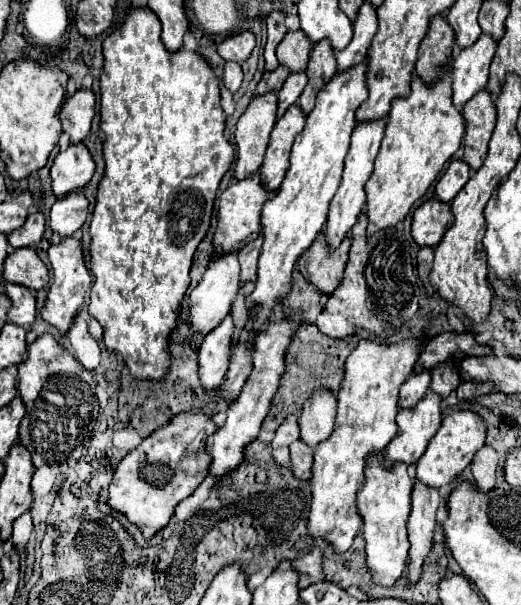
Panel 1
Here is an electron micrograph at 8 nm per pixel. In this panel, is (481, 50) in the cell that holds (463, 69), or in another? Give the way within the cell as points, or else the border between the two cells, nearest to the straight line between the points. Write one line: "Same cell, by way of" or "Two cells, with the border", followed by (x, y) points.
Same cell, by way of (463, 68)

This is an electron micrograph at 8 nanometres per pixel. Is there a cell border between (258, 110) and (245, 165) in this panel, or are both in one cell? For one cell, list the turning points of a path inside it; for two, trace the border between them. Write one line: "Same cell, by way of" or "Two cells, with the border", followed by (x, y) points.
Same cell, by way of (244, 155)

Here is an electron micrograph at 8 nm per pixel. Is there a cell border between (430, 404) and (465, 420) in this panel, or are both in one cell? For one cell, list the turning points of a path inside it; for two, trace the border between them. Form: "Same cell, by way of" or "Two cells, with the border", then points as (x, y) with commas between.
Two cells, with the border (417, 463), (426, 451), (430, 440), (440, 429), (443, 417)

